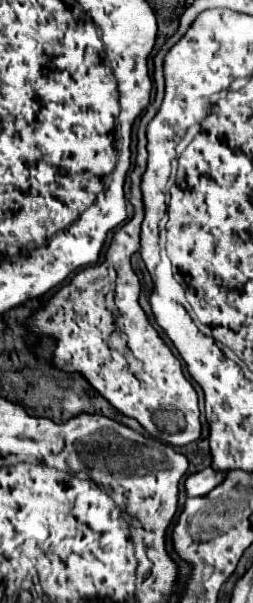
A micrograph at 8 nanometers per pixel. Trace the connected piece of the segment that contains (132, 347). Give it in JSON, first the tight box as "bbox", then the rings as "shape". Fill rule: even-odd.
{"bbox":[28,167,202,447],"shape":[[[134,167],[132,175],[130,175],[130,177],[132,177],[132,195],[130,195],[130,201],[132,201],[132,205],[134,205],[134,217],[132,217],[126,225],[122,225],[122,227],[118,229],[118,233],[114,233],[114,241],[112,241],[112,245],[110,245],[106,263],[94,265],[94,267],[86,267],[86,269],[82,269],[80,273],[76,273],[68,285],[64,285],[62,289],[58,289],[58,291],[54,293],[54,297],[48,301],[46,309],[40,309],[36,315],[32,315],[32,317],[28,319],[28,325],[30,325],[30,333],[34,335],[34,339],[36,339],[36,337],[42,337],[42,335],[56,337],[56,349],[54,349],[54,363],[56,363],[56,367],[60,367],[62,371],[80,371],[80,373],[90,381],[90,385],[92,385],[102,397],[106,397],[120,413],[124,413],[124,415],[128,415],[128,417],[134,417],[136,421],[140,421],[140,425],[142,425],[152,437],[162,439],[166,445],[182,447],[182,445],[188,445],[188,443],[192,443],[192,441],[196,441],[196,439],[200,437],[202,425],[200,425],[200,411],[198,411],[198,397],[196,397],[196,391],[194,391],[192,383],[186,379],[186,375],[184,375],[184,371],[182,371],[180,359],[170,351],[170,347],[166,345],[166,341],[158,335],[158,331],[152,327],[150,319],[148,319],[146,313],[142,311],[142,307],[140,307],[140,303],[138,303],[138,297],[140,297],[140,279],[138,279],[138,275],[136,275],[136,273],[132,271],[132,267],[130,267],[130,257],[140,251],[140,225],[142,225],[142,221],[144,221],[142,191],[140,191],[140,187],[136,187],[136,185],[140,185],[140,181],[142,181],[142,173],[144,173],[144,169]],[[116,273],[118,273],[116,303],[118,303],[118,307],[120,307],[120,319],[112,315],[119,314],[114,301],[115,297],[111,295],[114,294],[114,290],[112,290],[111,293],[104,293],[104,287],[110,283],[110,279],[112,282],[116,282]],[[166,405],[176,407],[178,411],[166,409],[166,413],[156,413],[160,407],[166,407]]]}

